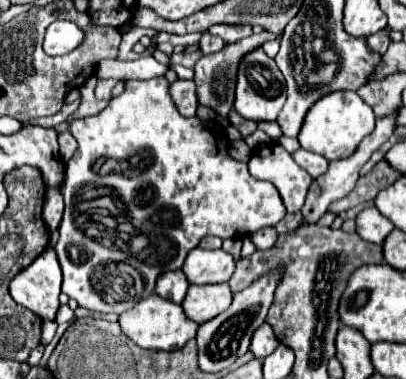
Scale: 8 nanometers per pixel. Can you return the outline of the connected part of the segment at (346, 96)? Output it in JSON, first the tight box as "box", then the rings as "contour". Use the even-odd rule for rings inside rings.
{"box":[299,91,373,161],"contour":[[[337,91],[321,97],[321,101],[317,101],[313,109],[309,109],[305,125],[299,133],[299,143],[307,151],[323,155],[327,161],[337,161],[351,157],[357,151],[363,137],[367,137],[373,131],[373,127],[373,109],[369,109],[369,105],[355,91]]]}

